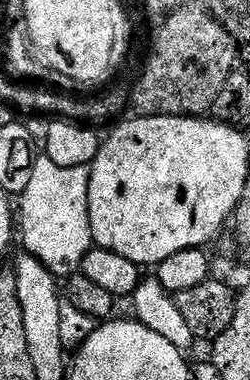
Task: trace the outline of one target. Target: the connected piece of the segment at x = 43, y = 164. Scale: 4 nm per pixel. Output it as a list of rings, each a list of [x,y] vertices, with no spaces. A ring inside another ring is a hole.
[[[43,154],[36,157],[28,187],[19,198],[26,253],[41,260],[61,280],[82,269],[84,256],[94,245],[88,216],[89,176],[88,167],[60,168]]]

